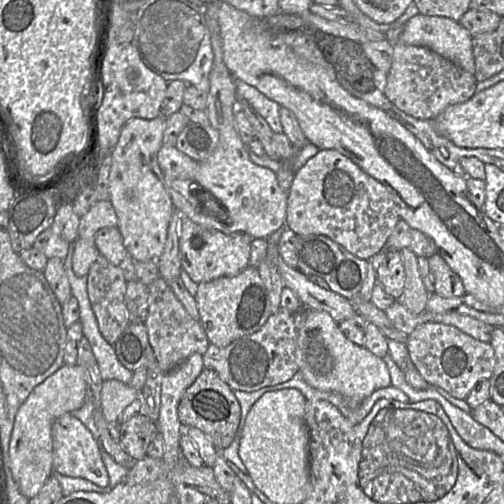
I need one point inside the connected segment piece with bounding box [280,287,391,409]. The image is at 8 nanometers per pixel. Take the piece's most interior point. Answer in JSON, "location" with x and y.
{"location":[328,360]}

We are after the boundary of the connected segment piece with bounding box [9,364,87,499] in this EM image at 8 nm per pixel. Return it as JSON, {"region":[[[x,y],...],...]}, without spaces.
{"region":[[[62,365],[36,386],[19,408],[11,435],[9,456],[13,478],[21,493],[28,499],[36,496],[46,480],[54,473],[52,453],[52,425],[65,413],[80,408],[86,396],[87,383],[79,365]]]}

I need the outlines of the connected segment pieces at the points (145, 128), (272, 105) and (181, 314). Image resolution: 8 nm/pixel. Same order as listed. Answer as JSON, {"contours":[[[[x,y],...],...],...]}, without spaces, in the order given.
{"contours":[[[[168,116],[154,119],[130,119],[121,129],[118,141],[111,152],[109,172],[109,201],[117,218],[123,244],[135,262],[157,260],[164,250],[167,230],[174,207],[165,187],[164,173],[157,155],[163,145],[163,133]]],[[[235,79],[237,100],[246,101],[268,123],[274,133],[282,133],[280,120],[281,105],[269,99],[257,88],[241,80]]],[[[160,276],[148,285],[148,314],[144,325],[148,340],[153,349],[159,367],[168,373],[192,354],[203,355],[209,345],[207,334],[199,320],[193,319],[177,299],[172,289]]]]}

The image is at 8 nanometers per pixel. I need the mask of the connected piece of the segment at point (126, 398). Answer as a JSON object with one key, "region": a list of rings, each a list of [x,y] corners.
{"region":[[[115,379],[104,381],[101,390],[103,417],[110,423],[119,423],[124,409],[137,398],[140,398],[140,391],[129,384]]]}

